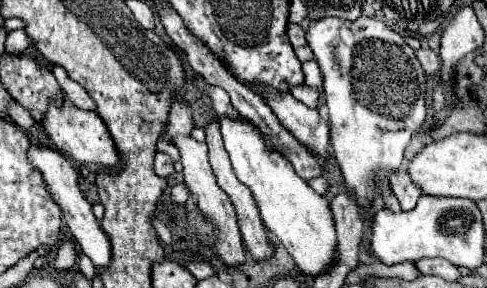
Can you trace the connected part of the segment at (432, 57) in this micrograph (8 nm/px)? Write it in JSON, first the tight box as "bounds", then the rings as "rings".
{"bounds":[416,48,442,74],"rings":[[[420,48],[416,52],[422,68],[426,70],[426,74],[438,74],[442,70],[442,64],[440,64],[440,58],[430,50],[430,48]]]}

